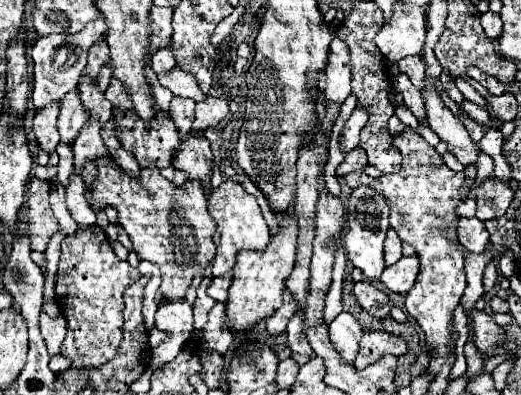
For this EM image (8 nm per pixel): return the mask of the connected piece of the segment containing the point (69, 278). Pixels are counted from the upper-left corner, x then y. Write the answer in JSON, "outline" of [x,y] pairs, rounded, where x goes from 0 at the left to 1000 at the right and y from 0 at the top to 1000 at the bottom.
{"outline":[[[188,572],[150,577],[119,613],[119,643],[107,694],[107,765],[131,815],[131,846],[119,866],[119,896],[138,911],[134,932],[173,937],[192,932],[223,901],[234,861],[234,785],[238,734],[253,724],[273,694],[265,678],[230,658]]]}

